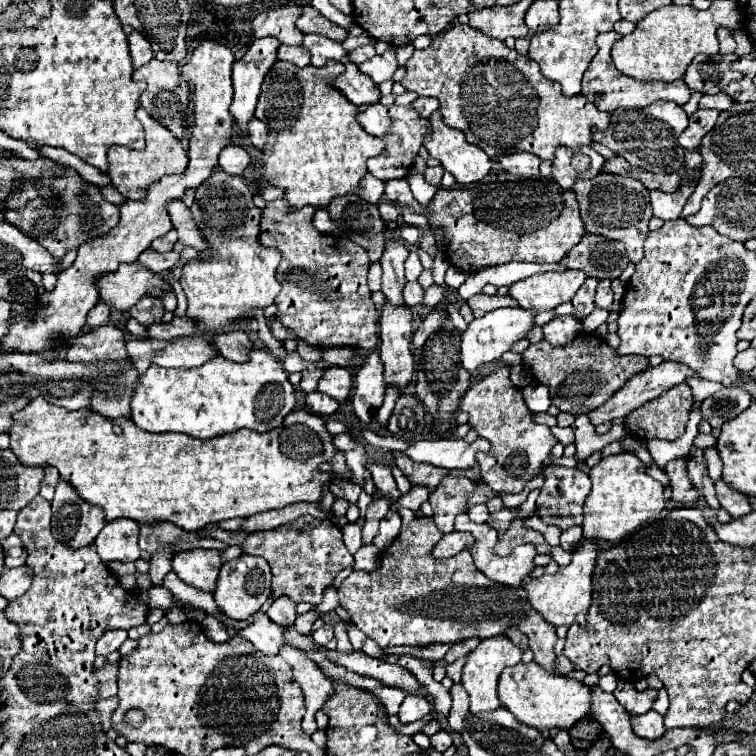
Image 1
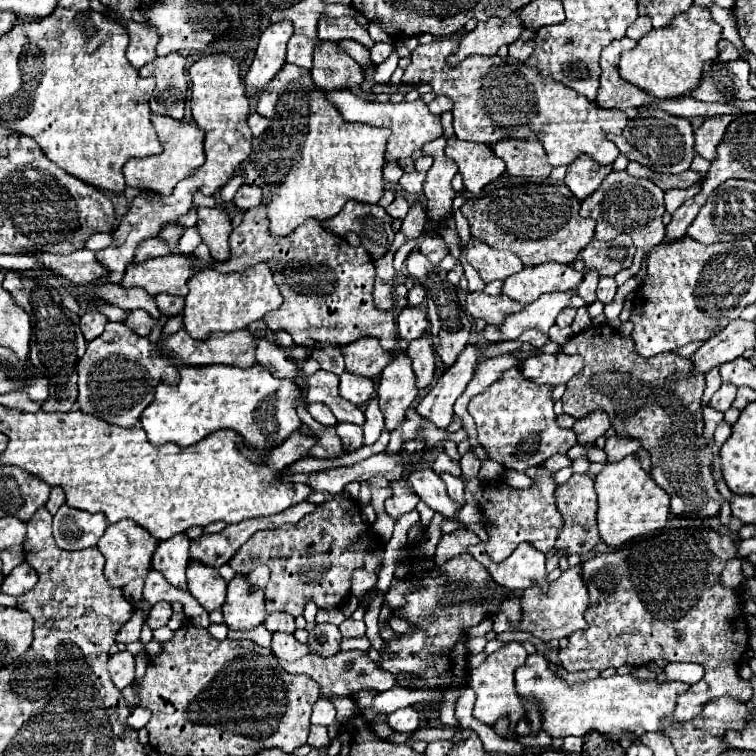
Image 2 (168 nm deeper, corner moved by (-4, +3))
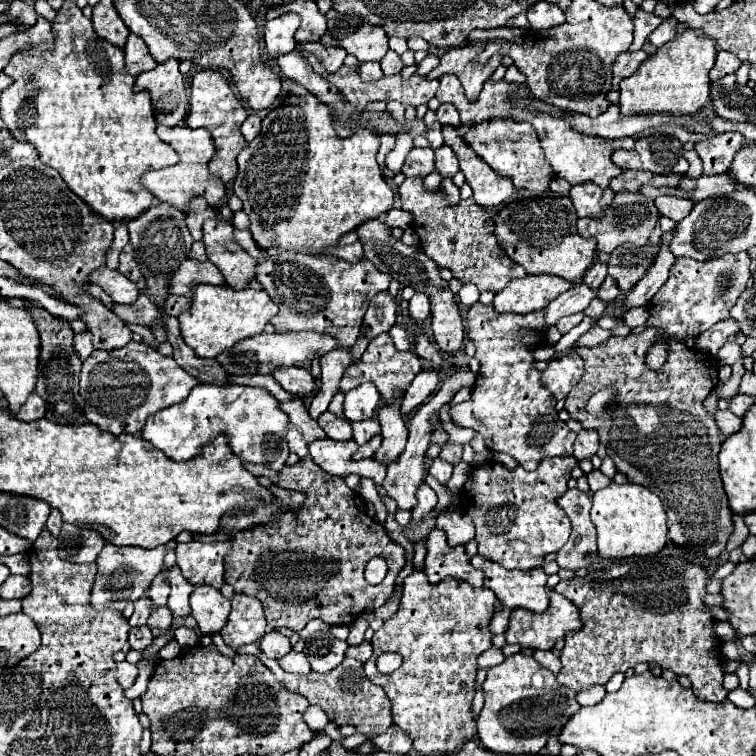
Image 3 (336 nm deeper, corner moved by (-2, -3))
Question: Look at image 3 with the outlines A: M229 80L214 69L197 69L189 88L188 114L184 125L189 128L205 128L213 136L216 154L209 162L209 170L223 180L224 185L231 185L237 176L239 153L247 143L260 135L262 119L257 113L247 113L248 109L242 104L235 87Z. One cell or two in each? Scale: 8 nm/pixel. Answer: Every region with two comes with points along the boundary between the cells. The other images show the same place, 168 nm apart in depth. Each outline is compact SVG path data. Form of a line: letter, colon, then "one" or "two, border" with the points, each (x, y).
A: two, border (250, 114), (239, 128), (240, 133), (247, 142)

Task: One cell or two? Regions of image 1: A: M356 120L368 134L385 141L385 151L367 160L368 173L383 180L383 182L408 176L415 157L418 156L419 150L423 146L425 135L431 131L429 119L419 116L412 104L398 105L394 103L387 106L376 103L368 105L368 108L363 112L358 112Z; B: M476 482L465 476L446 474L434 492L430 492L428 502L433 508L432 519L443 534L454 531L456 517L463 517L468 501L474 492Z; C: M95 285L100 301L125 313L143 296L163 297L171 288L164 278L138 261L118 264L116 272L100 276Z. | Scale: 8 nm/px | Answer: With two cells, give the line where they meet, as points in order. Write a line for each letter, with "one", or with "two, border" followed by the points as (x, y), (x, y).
A: one
B: one
C: one

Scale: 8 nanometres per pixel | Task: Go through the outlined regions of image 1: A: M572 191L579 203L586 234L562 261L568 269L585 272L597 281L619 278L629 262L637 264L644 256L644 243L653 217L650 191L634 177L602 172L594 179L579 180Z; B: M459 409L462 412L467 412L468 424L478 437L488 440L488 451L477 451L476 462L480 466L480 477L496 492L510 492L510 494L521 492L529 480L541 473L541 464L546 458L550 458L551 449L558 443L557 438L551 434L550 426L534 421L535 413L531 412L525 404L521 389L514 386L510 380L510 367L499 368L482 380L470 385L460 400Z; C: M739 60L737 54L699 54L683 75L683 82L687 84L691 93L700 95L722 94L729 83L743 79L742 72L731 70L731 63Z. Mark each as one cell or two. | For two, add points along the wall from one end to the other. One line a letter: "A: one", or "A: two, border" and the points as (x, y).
A: two, border (586, 233), (594, 233), (619, 240), (626, 247), (627, 256), (630, 261)
B: one
C: one

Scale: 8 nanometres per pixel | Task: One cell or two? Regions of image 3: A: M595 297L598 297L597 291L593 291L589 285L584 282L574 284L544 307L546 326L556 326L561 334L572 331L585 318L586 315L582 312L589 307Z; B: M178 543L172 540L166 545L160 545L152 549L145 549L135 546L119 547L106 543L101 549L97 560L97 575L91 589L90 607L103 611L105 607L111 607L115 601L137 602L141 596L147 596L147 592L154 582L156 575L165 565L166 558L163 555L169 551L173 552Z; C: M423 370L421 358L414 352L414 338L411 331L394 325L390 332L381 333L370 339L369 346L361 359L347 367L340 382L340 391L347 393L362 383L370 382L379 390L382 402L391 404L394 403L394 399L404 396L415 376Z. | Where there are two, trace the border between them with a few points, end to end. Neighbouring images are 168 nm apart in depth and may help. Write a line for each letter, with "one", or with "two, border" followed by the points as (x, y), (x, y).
A: two, border (581, 312), (562, 316), (556, 322), (556, 325)
B: one
C: two, border (390, 332), (389, 335), (392, 338), (392, 343), (397, 349), (413, 350)

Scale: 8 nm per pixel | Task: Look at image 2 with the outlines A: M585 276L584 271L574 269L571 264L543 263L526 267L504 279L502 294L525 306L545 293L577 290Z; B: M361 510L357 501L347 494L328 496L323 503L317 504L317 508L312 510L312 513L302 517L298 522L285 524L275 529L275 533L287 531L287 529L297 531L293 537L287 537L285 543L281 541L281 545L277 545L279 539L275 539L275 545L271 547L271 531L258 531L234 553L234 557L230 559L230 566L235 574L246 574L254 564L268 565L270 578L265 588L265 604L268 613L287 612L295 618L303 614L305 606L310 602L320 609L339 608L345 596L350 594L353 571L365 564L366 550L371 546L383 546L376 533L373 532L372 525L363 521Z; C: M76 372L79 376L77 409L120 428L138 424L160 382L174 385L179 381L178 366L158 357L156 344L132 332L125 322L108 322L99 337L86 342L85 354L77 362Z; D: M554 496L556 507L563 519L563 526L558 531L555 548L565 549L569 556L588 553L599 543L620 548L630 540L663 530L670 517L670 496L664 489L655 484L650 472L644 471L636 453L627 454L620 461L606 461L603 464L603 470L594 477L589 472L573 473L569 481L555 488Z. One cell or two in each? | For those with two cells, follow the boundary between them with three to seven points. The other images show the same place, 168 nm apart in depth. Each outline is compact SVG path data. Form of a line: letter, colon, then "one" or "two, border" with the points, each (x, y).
A: one
B: one
C: one
D: two, border (593, 477), (593, 487), (597, 496), (595, 519), (601, 542)

